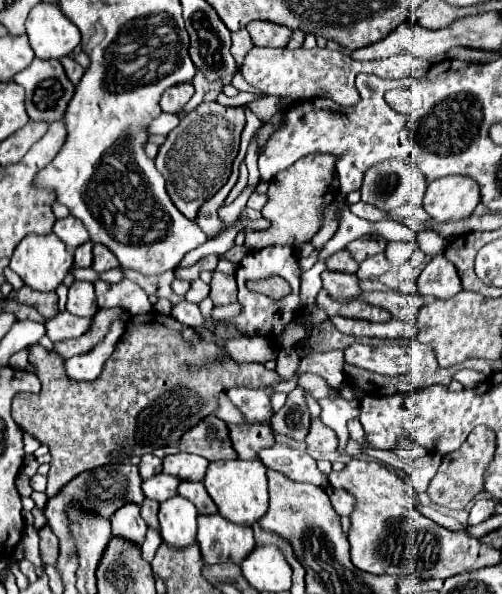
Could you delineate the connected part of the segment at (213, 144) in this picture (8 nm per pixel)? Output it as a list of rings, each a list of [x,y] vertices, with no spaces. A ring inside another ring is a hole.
[[[216,101],[200,103],[178,123],[176,129],[170,131],[166,143],[158,149],[156,167],[166,179],[170,199],[188,219],[194,219],[202,203],[210,199],[210,195],[216,195],[218,189],[228,181],[230,165],[238,155],[244,125],[244,107],[224,107]]]

